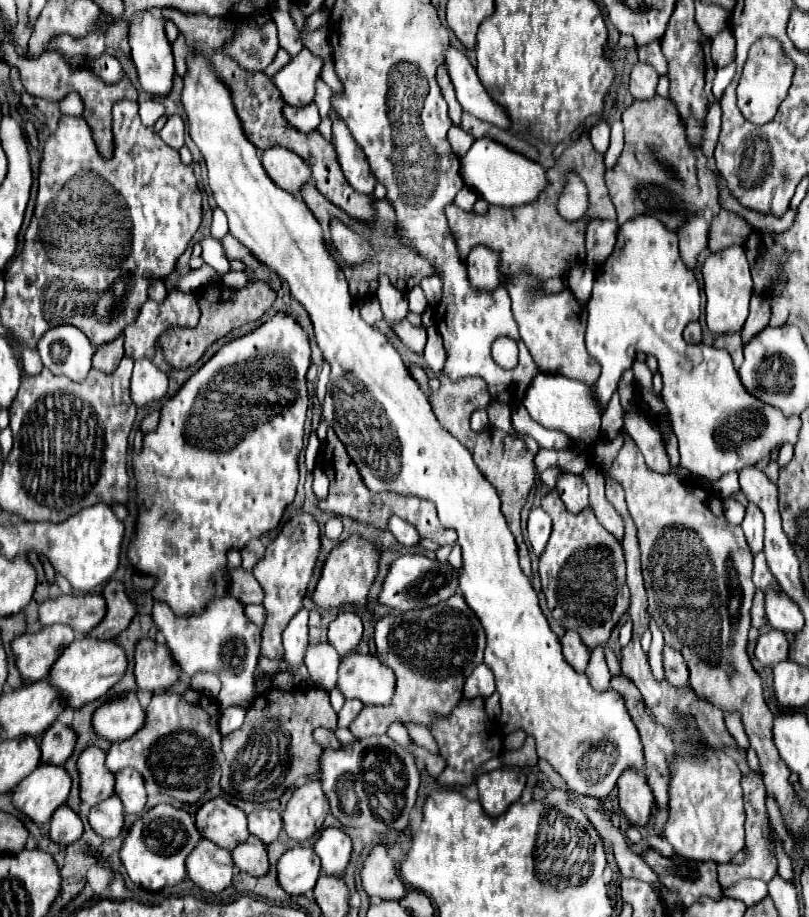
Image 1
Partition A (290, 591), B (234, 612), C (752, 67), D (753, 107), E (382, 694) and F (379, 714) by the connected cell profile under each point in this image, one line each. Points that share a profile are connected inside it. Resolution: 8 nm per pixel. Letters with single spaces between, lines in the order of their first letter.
A
B
C D
E
F

